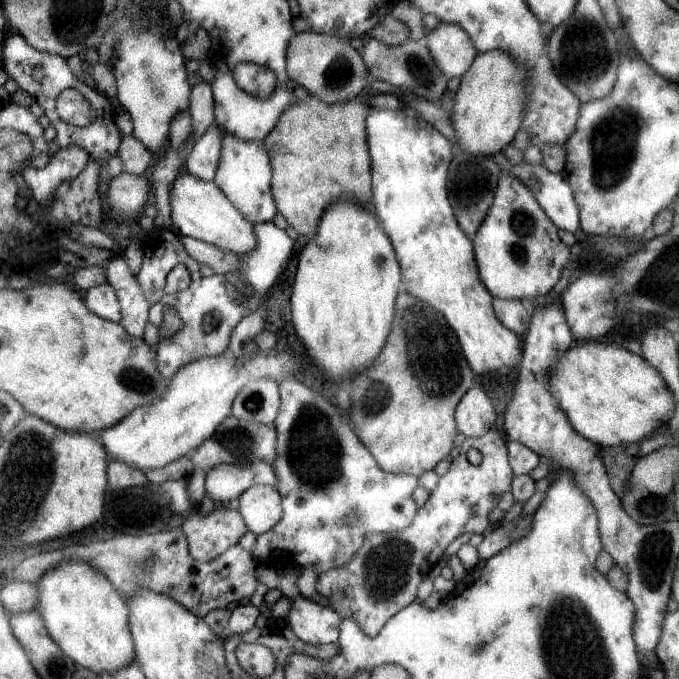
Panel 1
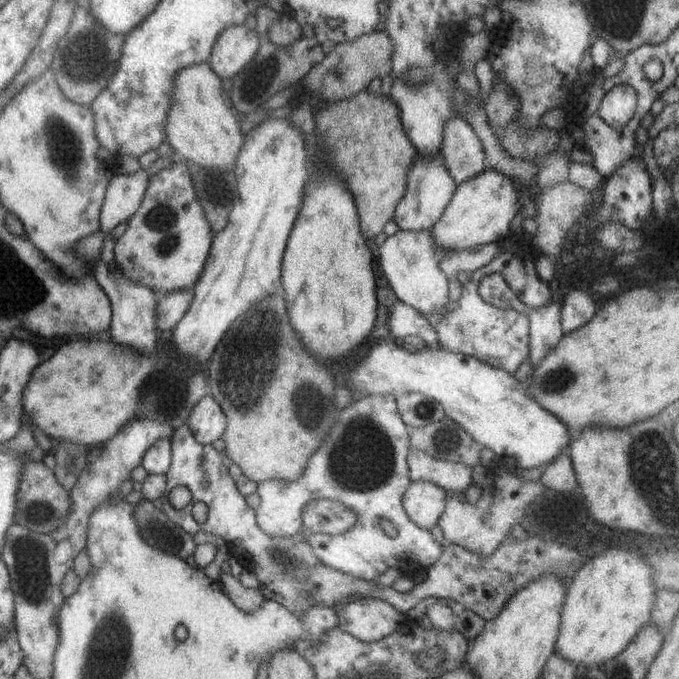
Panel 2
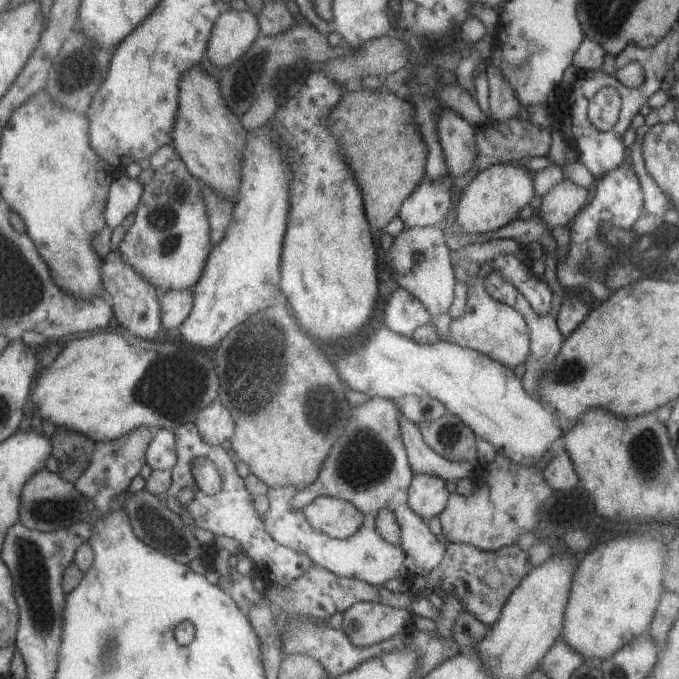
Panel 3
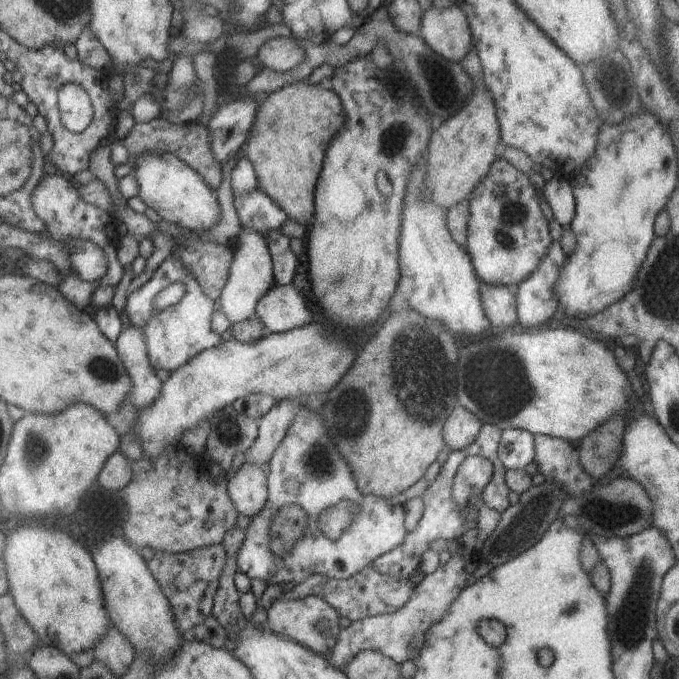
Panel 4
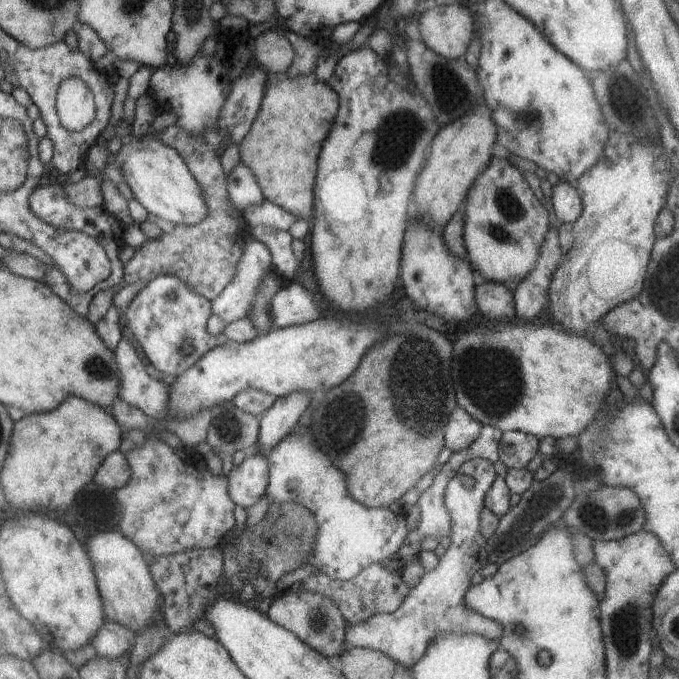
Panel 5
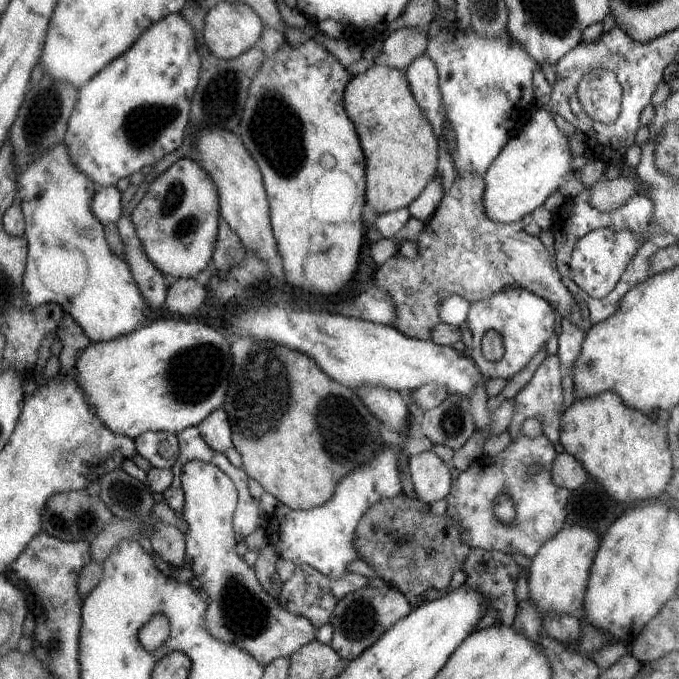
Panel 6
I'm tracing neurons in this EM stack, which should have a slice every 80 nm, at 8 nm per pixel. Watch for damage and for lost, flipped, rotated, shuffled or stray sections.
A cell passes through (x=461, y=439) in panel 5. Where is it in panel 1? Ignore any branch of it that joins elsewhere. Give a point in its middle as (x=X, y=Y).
(x=476, y=416)

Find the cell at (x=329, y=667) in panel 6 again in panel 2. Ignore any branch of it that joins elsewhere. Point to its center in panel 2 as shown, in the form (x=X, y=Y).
(x=288, y=675)

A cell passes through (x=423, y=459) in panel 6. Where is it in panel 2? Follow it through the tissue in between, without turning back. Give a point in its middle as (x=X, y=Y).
(x=421, y=501)

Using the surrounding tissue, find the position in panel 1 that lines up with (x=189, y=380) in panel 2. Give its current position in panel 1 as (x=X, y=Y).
(x=488, y=378)

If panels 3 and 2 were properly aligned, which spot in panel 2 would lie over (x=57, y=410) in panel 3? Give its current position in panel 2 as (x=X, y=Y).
(x=60, y=411)

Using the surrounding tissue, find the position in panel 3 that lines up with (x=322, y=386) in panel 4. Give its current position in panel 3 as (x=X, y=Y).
(x=356, y=386)

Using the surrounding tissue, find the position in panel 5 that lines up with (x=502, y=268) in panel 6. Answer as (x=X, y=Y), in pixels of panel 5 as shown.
(x=176, y=268)

